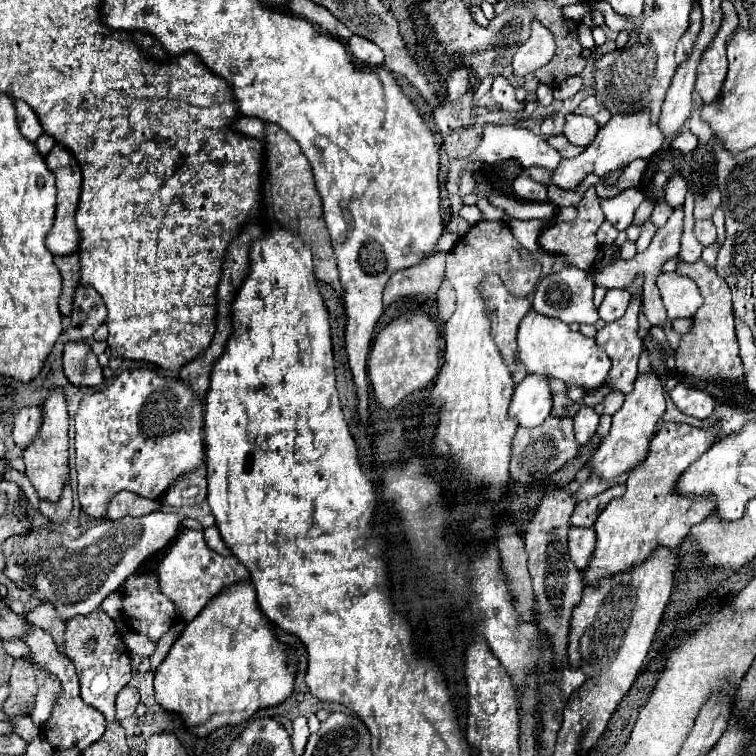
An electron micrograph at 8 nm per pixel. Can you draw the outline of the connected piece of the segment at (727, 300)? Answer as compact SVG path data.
M678 260L676 272L694 280L702 292L704 304L692 316L692 328L682 336L680 348L676 350L676 366L684 374L692 374L702 380L738 380L742 376L742 362L738 354L738 340L734 334L734 312L732 312L732 294L724 278L718 276L714 268L710 268L704 260L688 264Z

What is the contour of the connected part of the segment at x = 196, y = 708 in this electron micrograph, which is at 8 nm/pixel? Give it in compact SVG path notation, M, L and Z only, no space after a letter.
M242 580L224 588L208 602L208 606L202 608L202 612L192 622L186 624L164 662L156 668L156 700L164 710L180 714L188 730L196 736L206 736L226 724L240 724L256 710L282 704L294 690L298 656L290 646L276 638L274 630L276 626L270 624L256 602L256 588L252 580Z

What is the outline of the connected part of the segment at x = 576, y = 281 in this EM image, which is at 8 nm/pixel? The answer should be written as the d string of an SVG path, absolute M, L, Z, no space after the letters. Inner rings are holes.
M570 266L570 268L564 268L562 272L554 272L554 274L542 278L538 282L536 292L534 292L532 308L542 316L558 318L566 324L572 324L572 322L596 324L598 322L598 310L592 302L592 290L594 290L592 274L586 272L586 270L578 270L578 268Z

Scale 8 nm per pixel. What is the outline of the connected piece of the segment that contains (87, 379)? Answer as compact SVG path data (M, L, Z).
M68 342L64 346L64 374L76 386L98 386L104 382L102 366L86 342Z

